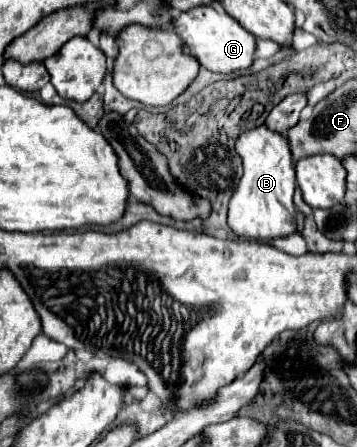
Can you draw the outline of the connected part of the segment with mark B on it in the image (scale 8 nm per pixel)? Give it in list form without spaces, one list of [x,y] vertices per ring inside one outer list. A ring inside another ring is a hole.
[[[257,126],[239,136],[237,152],[243,158],[243,176],[229,202],[227,226],[233,238],[275,240],[287,238],[293,232],[297,232],[295,224],[297,208],[293,204],[295,172],[287,140],[265,126]]]

